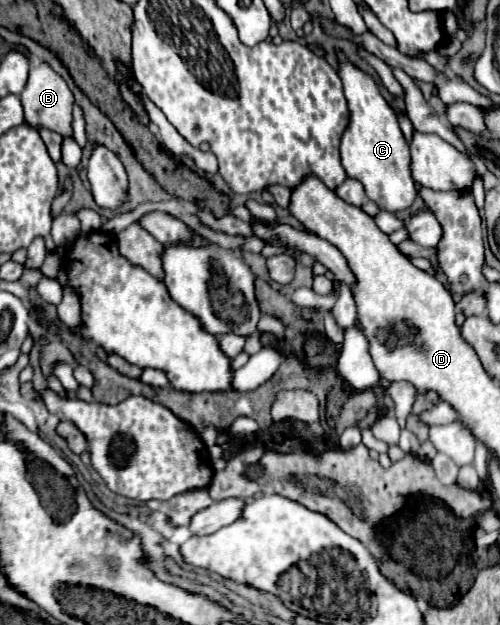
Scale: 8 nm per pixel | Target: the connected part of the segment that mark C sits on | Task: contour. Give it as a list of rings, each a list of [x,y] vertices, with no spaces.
[[[340,49],[336,51],[336,59],[338,75],[344,81],[344,95],[350,109],[350,121],[340,143],[342,165],[348,177],[354,177],[364,185],[366,197],[372,199],[382,211],[404,211],[414,203],[418,191],[410,171],[408,143],[400,131],[398,117],[380,95],[372,75],[358,69]]]

